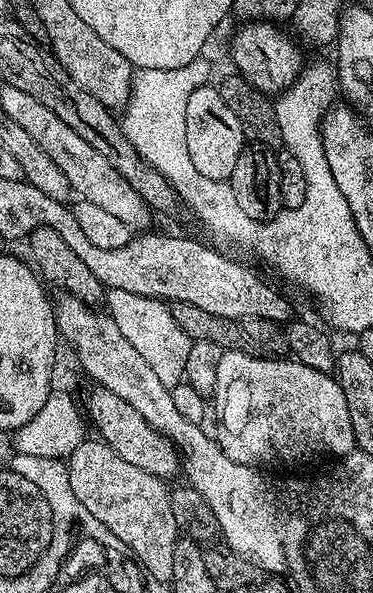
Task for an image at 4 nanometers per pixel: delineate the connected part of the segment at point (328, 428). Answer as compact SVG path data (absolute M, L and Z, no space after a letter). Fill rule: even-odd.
M244 350L225 351L222 362L218 362L218 386L214 397L216 403L216 416L220 419L220 434L218 434L219 444L228 444L228 452L232 452L234 462L239 464L250 464L253 466L265 466L264 464L290 464L290 466L300 466L300 456L304 456L304 448L308 448L308 459L310 462L319 460L319 456L332 456L339 458L356 448L354 430L350 426L350 410L346 410L346 398L342 394L340 384L329 373L310 370L310 366L300 364L291 358L261 358L253 356ZM232 440L240 440L236 448L232 448ZM268 440L276 440L276 452L268 448Z

